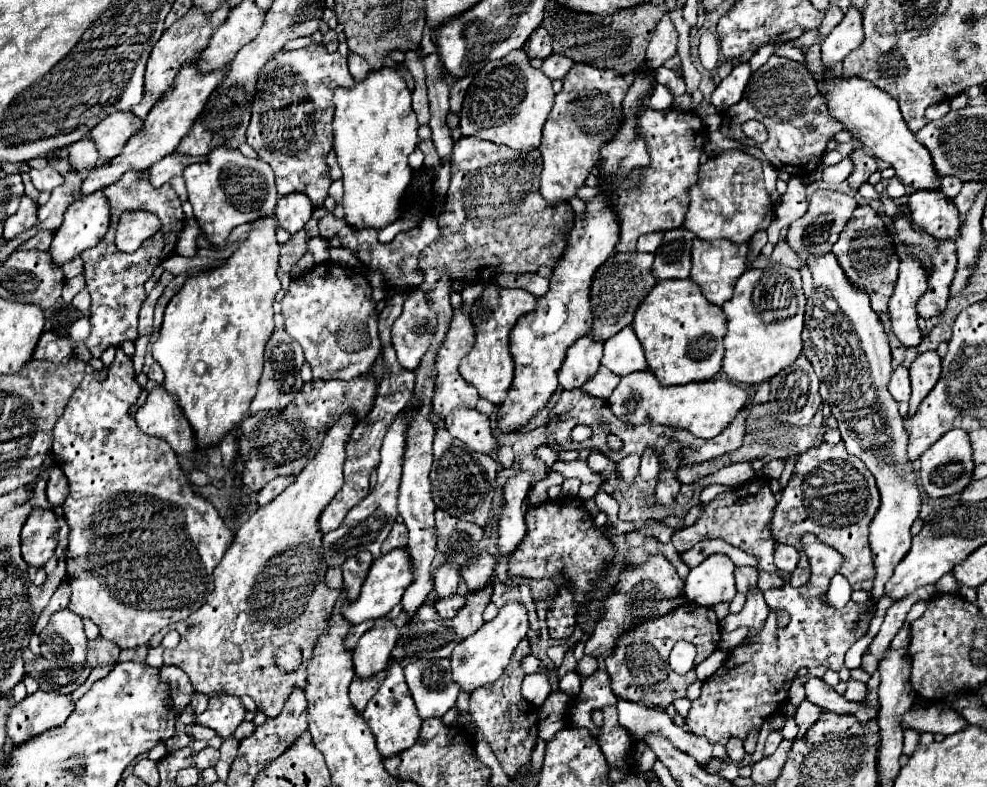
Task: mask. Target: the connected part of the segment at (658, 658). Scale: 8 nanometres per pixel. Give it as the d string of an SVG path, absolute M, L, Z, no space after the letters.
M685 603L671 613L649 619L635 629L625 631L617 641L613 649L619 649L619 655L609 657L609 677L611 677L611 689L617 697L623 697L625 701L635 703L651 703L659 709L665 709L673 703L677 697L685 697L687 687L697 681L695 671L689 671L687 675L677 675L667 659L677 641L689 641L697 649L695 665L699 665L703 659L707 659L719 645L721 633L719 633L719 619L711 607L701 607L693 603Z

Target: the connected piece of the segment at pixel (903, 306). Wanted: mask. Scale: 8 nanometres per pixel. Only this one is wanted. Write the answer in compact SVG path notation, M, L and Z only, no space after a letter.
M907 257L901 261L899 279L895 293L889 301L889 315L895 335L907 347L917 347L921 343L921 331L917 327L917 301L927 291L927 271L917 257Z

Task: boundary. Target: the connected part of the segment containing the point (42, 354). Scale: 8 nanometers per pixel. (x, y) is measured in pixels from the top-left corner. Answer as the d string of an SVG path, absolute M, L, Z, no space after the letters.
M47 331L41 335L41 339L37 343L35 359L47 359L47 361L59 363L63 357L73 353L73 347L75 347L75 343L69 337L63 339L63 337L55 335L53 331Z

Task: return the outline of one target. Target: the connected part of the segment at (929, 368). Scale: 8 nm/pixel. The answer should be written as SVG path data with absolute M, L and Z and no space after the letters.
M927 351L923 355L919 355L911 367L911 399L909 399L909 415L915 415L915 409L921 405L923 397L927 397L927 393L931 393L931 389L935 387L935 383L939 381L941 375L941 359L935 351Z

